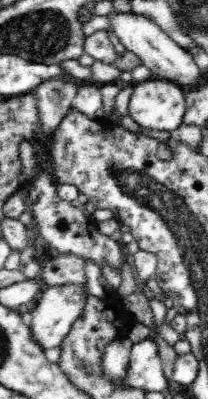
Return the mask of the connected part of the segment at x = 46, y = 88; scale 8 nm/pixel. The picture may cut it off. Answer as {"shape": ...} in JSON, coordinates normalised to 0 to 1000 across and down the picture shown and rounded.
{"shape":[[[298,185],[197,203],[163,226],[202,301],[192,346],[221,346],[279,318],[303,301],[303,288],[351,271],[346,256],[365,243],[370,218],[356,213],[351,195]]]}

